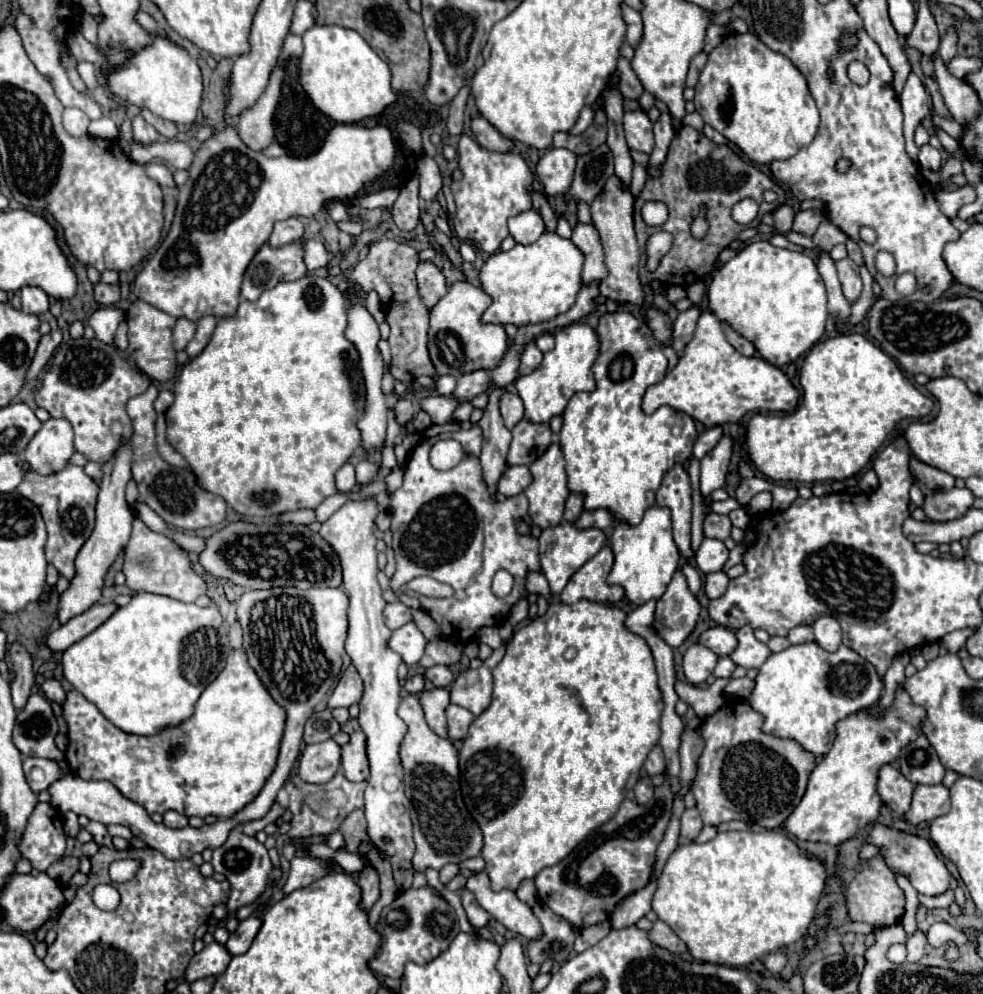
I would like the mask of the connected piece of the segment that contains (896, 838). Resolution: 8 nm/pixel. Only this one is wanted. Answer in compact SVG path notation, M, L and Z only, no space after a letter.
M875 823L867 841L881 847L881 853L885 855L885 863L889 865L889 869L893 873L905 875L913 883L917 893L941 895L949 889L949 871L947 871L945 863L935 855L933 847L927 839L921 839L919 835L903 833L903 831L897 831L897 829L889 829L881 823Z

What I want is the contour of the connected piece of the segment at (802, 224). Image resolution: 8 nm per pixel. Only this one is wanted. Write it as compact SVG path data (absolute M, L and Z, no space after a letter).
M813 209L811 211L799 211L795 215L795 221L793 221L793 231L799 231L799 233L811 237L815 233L815 229L819 227L821 219L823 219L821 211L813 211Z

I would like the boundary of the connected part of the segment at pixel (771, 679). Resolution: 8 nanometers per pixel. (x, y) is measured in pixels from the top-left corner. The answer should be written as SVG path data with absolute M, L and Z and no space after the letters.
M801 643L773 653L761 665L755 687L745 701L765 717L763 733L793 739L805 751L823 757L833 745L835 723L879 703L881 691L883 681L875 673L875 667L863 661L853 649L841 645L835 653L827 653L817 643Z

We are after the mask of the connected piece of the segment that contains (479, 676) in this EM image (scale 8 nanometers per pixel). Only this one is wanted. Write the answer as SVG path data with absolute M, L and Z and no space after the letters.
M505 645L495 649L493 655L485 659L479 669L463 671L451 687L451 703L469 709L473 715L483 713L489 707L493 693L491 671L503 659L503 653L505 653Z

